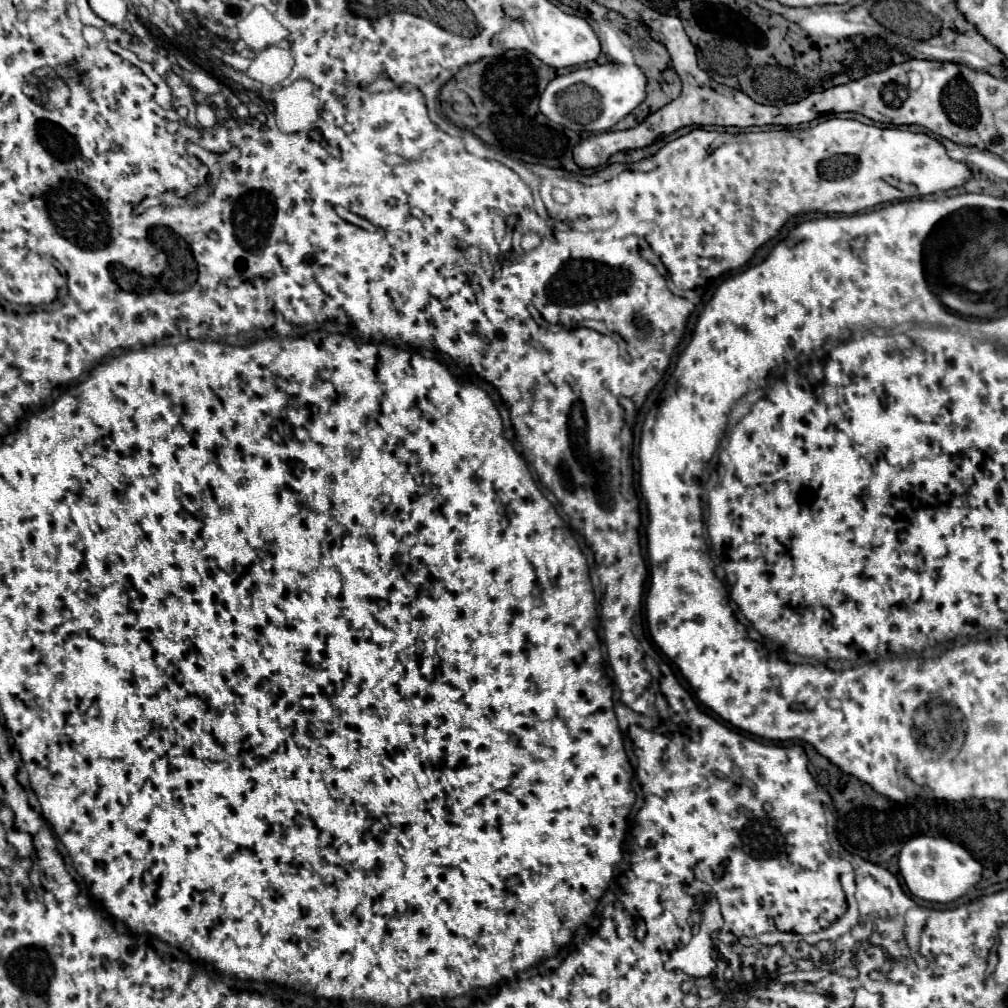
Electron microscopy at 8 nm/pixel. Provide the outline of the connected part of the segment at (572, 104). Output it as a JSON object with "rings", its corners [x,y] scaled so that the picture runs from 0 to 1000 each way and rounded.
{"rings":[[[601,63],[569,68],[548,78],[536,94],[536,110],[550,122],[567,130],[601,130],[627,112],[641,98],[641,74],[633,64]]]}

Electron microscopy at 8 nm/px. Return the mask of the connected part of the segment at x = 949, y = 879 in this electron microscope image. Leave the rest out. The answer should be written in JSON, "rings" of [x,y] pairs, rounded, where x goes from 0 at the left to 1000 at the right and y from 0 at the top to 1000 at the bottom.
{"rings":[[[921,828],[903,832],[893,844],[891,858],[903,886],[911,892],[925,896],[942,896],[954,890],[962,880],[966,880],[972,874],[974,868],[974,858],[970,858],[970,854],[966,854],[966,850],[956,840],[937,830]]]}

